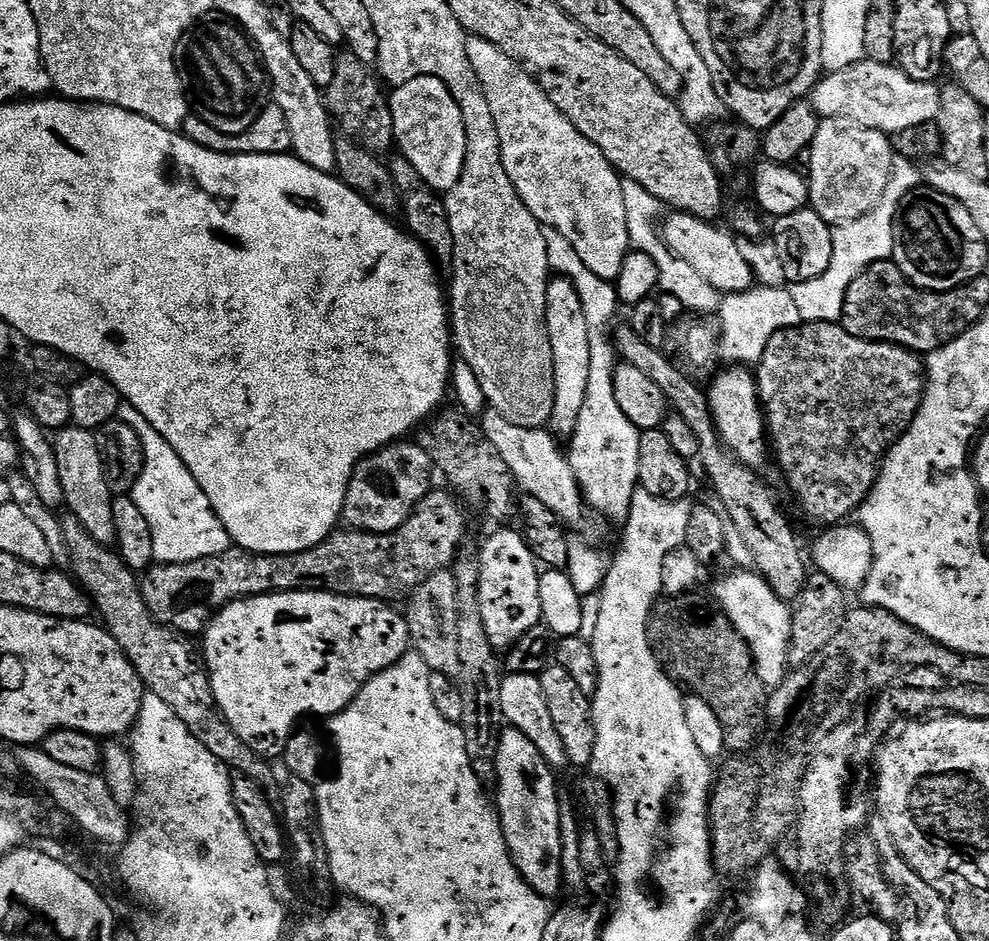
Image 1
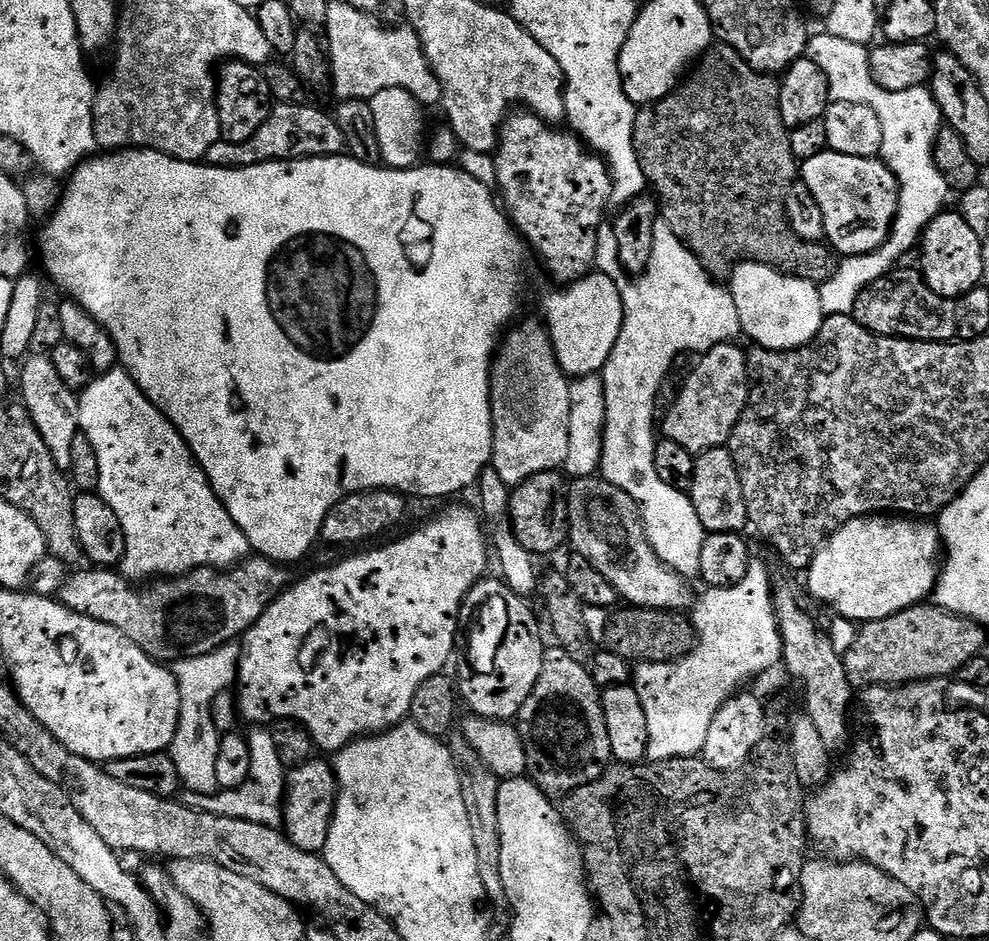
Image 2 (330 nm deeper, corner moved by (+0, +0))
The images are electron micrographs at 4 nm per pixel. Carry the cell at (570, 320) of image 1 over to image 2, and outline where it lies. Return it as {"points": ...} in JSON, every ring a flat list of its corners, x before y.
{"points":[[527,110,513,111,511,114,504,117,504,123,500,125,500,139,494,153,494,159,496,159,496,180,500,183,500,192,498,188,498,196,502,201,503,211,506,213,512,227,520,233,525,245,527,245,531,251,533,248,533,250,540,255,540,260,544,263,545,270,557,280,557,285,567,286,573,284,576,280,582,279,583,276,593,271,595,264,592,263,595,262,596,251,600,248,600,227,604,224,604,211,608,208,608,199,612,196,614,185,612,183,612,176,608,172,608,166,599,155,589,151,584,141,581,140,579,136,568,130,559,132,556,128,559,127,553,126,549,121,541,118,541,116,535,116,533,112]]}

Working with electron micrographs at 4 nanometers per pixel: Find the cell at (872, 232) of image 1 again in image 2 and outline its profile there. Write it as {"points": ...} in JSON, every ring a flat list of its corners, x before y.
{"points":[[827,32,813,35,808,41,807,59,817,62,830,85,830,102,849,102,870,106,882,129,879,157,899,184,899,206,888,241,878,250,865,255,845,257,830,279,819,285,825,315,844,316,855,311,858,294,878,278,893,271,911,249,919,245,924,228,946,207,950,189,945,176,933,160,933,144,943,127,943,116,927,87,886,91,873,82,869,68,869,49,863,45,836,38]]}

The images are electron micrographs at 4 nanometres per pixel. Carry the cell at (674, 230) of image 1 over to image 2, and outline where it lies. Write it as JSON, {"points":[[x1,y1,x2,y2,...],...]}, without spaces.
{"points":[[745,260,743,264,736,265,730,273,731,280,730,291,734,298,734,306,738,306,740,331,745,337,748,335,753,340,751,342,753,345,769,348,775,352,789,352,795,348,806,346,818,334,825,314,822,308,820,289,817,285,797,276,787,276,770,266,759,264,753,260]]}

